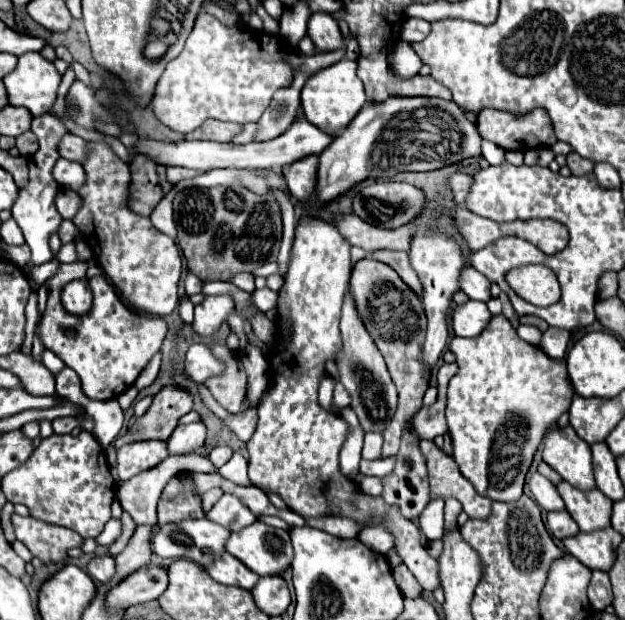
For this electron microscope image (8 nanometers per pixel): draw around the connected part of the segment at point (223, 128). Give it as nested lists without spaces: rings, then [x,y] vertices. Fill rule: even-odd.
[[[207,119],[199,129],[185,135],[185,139],[211,139],[211,141],[231,141],[235,133],[241,131],[241,125],[237,123],[223,123],[215,119]]]

